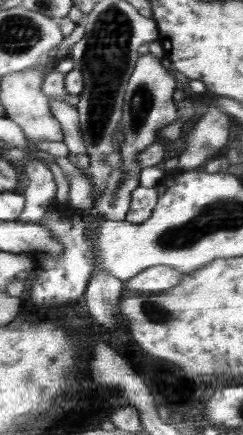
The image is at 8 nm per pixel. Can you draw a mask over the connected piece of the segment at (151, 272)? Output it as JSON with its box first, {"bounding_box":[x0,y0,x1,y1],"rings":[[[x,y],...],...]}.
{"bounding_box":[124,266,185,292],"rings":[[[153,266],[143,269],[138,276],[124,281],[125,291],[134,292],[166,292],[177,287],[185,277],[185,273],[170,266]]]}

